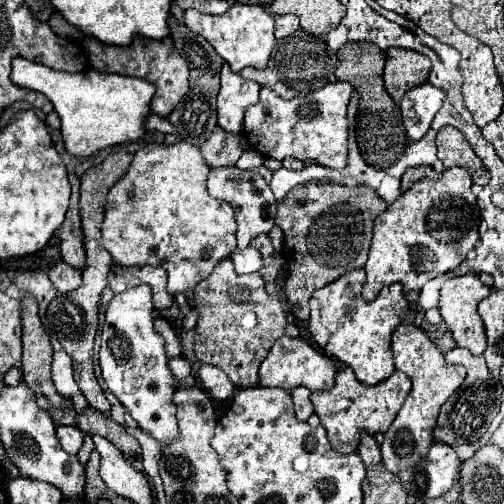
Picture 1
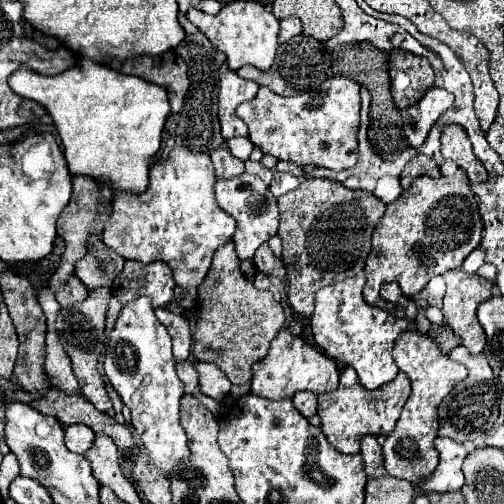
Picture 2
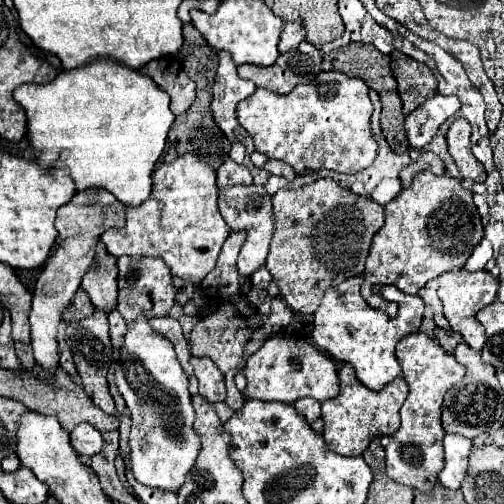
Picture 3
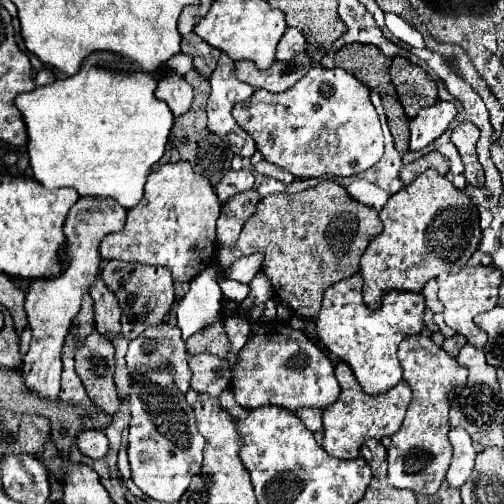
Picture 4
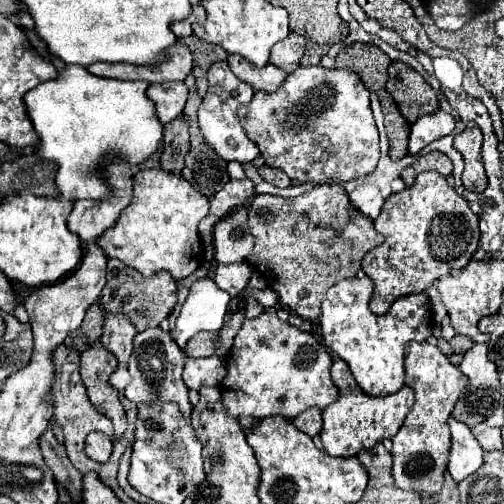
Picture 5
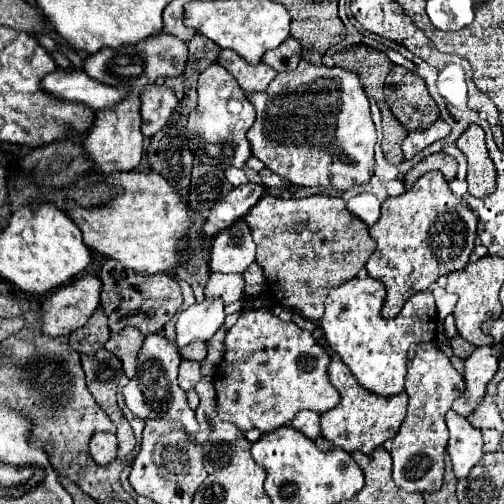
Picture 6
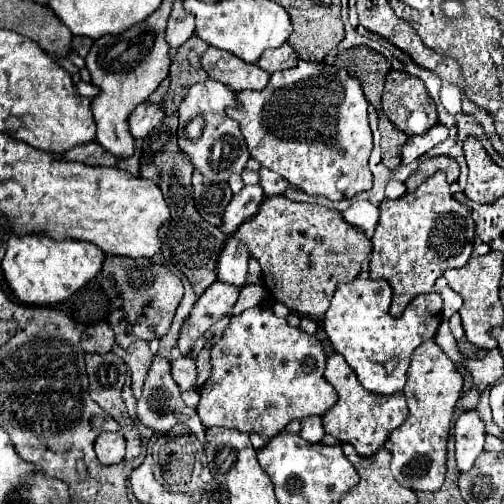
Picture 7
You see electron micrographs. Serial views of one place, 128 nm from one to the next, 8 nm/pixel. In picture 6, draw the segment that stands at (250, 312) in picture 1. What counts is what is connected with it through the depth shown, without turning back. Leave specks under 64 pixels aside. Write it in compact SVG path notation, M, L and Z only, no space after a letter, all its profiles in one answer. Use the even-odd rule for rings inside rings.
M266 194L244 216L244 220L256 242L255 261L262 266L268 288L272 290L276 300L284 300L280 302L284 308L298 310L304 318L314 320L314 322L320 320L324 314L324 300L328 296L328 290L344 284L346 280L352 280L358 274L358 270L364 268L366 260L372 256L374 246L376 246L376 242L368 234L368 226L356 216L352 216L346 210L346 204L338 196L316 194L310 198L302 198L302 200L282 200L282 198ZM310 290L312 292L316 290L318 302L306 302L306 298L310 298L306 296L310 294ZM196 340L184 348L180 348L180 356L186 358L186 360L196 360L196 362L202 362L206 358L206 342L202 340Z

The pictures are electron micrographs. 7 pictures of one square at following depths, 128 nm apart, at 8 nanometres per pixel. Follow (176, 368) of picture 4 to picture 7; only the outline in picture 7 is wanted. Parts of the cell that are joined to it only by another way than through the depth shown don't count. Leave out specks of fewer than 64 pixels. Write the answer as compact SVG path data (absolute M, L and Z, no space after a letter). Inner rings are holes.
M156 356L154 362L152 362L152 368L150 368L150 374L144 382L144 388L142 388L142 398L138 400L138 418L142 424L154 428L156 432L164 434L164 432L170 432L172 426L176 424L186 424L190 426L190 430L198 436L198 440L204 444L206 442L206 428L200 424L200 418L196 416L196 410L194 408L188 408L182 398L180 398L180 390L176 386L176 382L172 380L170 376L170 362Z

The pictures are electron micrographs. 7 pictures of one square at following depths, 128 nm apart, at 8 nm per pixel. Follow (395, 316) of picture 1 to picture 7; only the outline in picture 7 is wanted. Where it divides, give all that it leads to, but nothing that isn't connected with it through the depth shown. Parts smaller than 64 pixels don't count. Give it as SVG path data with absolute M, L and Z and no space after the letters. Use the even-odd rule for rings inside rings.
M356 278L336 288L332 304L324 314L324 330L334 350L346 358L358 382L374 394L402 392L414 348L434 338L442 322L442 298L436 292L416 296L400 318L392 318L388 308L390 284L386 280Z

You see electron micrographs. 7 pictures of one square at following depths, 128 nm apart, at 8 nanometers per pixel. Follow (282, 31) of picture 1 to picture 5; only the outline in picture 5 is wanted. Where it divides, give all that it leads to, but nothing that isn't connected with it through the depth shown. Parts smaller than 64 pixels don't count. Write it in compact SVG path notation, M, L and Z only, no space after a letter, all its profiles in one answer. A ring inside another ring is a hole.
M290 32L284 40L280 40L278 44L274 44L272 52L270 52L270 64L286 70L288 74L294 72L300 64L300 58L304 54L304 36Z

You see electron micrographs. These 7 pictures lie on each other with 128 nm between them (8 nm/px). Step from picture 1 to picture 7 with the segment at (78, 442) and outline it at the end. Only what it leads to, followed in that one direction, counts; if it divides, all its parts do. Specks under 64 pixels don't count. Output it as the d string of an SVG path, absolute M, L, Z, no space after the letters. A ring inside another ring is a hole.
M100 432L94 448L96 456L102 464L120 464L124 460L124 446L126 440L122 432Z

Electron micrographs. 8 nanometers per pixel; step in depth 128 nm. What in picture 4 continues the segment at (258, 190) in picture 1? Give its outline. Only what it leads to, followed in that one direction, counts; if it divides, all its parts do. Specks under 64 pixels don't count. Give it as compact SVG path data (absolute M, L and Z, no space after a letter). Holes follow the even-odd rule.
M256 190L236 194L222 204L222 212L216 222L216 240L222 248L234 246L238 242L240 230L246 220L256 212L256 204L258 204ZM252 254L252 256L244 256L240 260L236 260L224 274L232 280L238 280L238 282L250 282L258 272L260 272L260 266L262 266L262 258L260 254Z

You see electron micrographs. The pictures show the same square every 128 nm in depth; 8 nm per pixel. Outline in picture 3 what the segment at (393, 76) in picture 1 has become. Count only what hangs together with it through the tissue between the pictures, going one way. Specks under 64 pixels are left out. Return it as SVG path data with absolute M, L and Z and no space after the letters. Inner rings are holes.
M394 50L392 58L392 72L398 82L398 94L404 104L404 112L410 114L414 108L422 106L428 98L436 96L438 82L428 66L404 56L402 52Z

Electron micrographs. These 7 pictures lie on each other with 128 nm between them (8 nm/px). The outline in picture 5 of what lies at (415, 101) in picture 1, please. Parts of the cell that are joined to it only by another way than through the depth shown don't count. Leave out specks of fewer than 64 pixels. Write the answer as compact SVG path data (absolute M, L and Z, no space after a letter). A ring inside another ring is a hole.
M436 110L434 114L428 114L424 118L418 118L410 128L410 142L408 142L408 154L418 154L426 144L448 136L454 130L454 118L442 110Z

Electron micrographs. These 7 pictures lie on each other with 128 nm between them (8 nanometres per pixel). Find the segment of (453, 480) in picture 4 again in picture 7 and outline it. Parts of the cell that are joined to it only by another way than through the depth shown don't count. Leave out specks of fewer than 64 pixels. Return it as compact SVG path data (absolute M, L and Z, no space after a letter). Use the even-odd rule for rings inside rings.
M468 410L456 420L456 426L454 426L456 460L462 472L470 470L474 466L474 460L484 450L484 436L486 436L484 422L476 410Z

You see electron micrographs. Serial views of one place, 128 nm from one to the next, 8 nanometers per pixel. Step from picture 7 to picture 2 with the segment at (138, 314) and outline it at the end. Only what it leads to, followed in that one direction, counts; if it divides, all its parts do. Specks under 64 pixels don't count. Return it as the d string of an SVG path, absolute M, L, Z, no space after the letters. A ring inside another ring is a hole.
M126 260L122 274L112 286L112 292L122 304L138 296L148 296L152 300L152 308L162 308L172 302L174 286L172 268L168 264L142 264L136 260Z

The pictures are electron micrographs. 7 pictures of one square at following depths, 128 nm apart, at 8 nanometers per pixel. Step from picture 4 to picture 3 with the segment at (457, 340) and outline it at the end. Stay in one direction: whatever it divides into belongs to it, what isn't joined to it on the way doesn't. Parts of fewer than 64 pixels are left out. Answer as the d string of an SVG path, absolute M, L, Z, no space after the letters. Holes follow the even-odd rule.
M436 328L436 340L438 340L438 344L440 344L446 352L454 354L454 348L462 342L462 336L456 334L456 332L450 332L450 330L440 330L440 328Z

